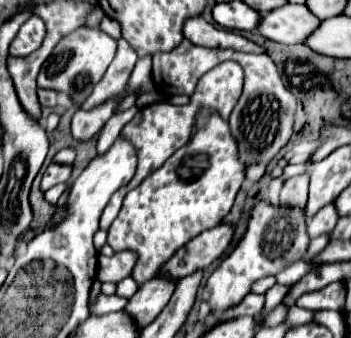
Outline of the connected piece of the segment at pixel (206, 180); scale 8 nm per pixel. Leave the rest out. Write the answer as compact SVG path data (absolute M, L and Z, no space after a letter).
M203 108L203 112L197 114L197 124L193 128L191 140L183 148L179 148L159 170L151 172L137 188L133 188L125 196L119 216L109 228L107 244L115 252L131 250L137 254L137 262L131 272L131 278L141 286L143 282L157 276L161 266L179 248L183 248L201 232L215 228L229 214L233 200L243 184L243 178L245 178L245 168L241 168L241 162L237 160L237 144L229 132L229 124L221 116L217 116L217 112Z

